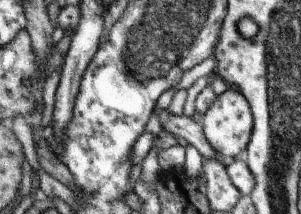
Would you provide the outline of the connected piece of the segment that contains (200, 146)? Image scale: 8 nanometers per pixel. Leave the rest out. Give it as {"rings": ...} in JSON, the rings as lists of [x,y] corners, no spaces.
{"rings":[[[166,110],[159,112],[159,120],[167,133],[179,137],[181,143],[191,145],[205,159],[215,159],[221,164],[228,163],[225,158],[217,155],[203,137],[200,122],[195,122],[191,116],[172,116]]]}

